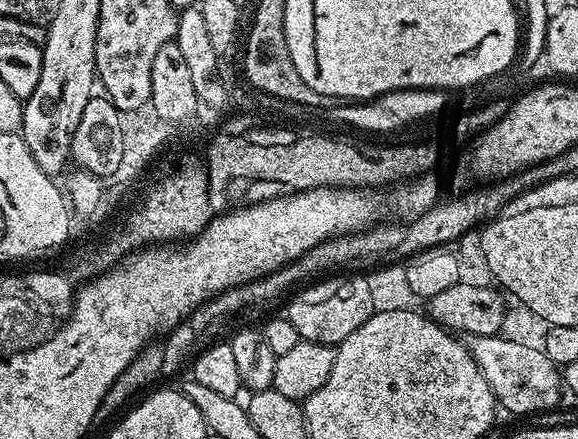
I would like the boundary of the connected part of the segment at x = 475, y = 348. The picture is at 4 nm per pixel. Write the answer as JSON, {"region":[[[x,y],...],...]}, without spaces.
{"region":[[[503,334],[474,336],[467,341],[467,346],[478,370],[482,370],[482,378],[490,382],[493,397],[503,411],[505,408],[516,416],[528,416],[531,412],[548,412],[559,406],[562,372],[543,348],[510,342]]]}

